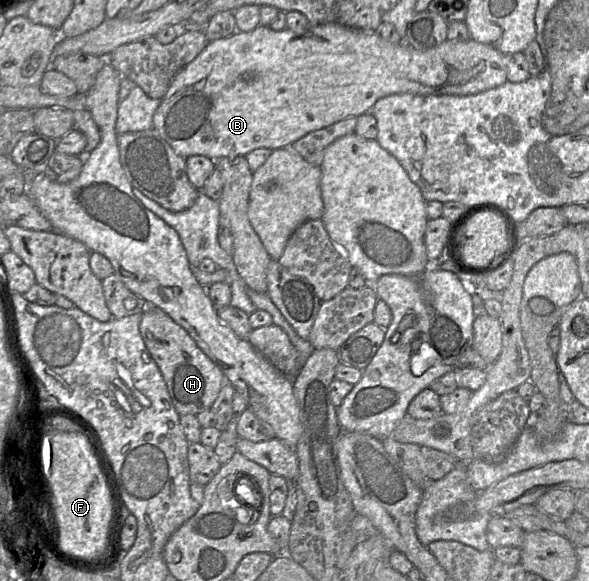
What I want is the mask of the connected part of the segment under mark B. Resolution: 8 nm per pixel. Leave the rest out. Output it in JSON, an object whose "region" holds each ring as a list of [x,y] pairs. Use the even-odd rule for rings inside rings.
{"region":[[[337,23],[310,25],[302,32],[294,32],[288,28],[282,31],[275,31],[269,26],[259,25],[250,32],[236,32],[229,37],[208,42],[203,51],[174,77],[153,116],[153,128],[170,144],[176,154],[184,158],[204,155],[213,160],[219,160],[224,157],[246,156],[258,148],[269,148],[272,150],[289,148],[294,142],[312,131],[328,127],[348,117],[358,117],[371,112],[376,101],[388,95],[410,93],[417,95],[467,96],[490,90],[505,82],[507,82],[507,70],[504,54],[489,45],[479,43],[473,39],[466,41],[450,41],[447,39],[434,48],[416,50],[404,44],[404,42],[402,44],[391,43],[382,38],[377,31],[350,28]]]}

